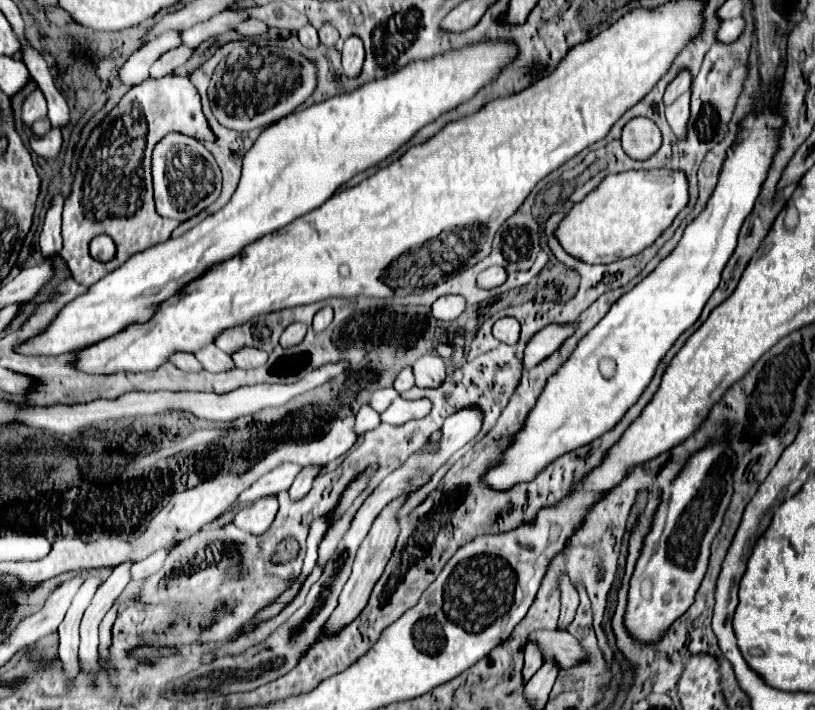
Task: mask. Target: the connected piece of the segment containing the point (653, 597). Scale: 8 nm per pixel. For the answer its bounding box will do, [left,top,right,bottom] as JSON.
[625,443,735,643]

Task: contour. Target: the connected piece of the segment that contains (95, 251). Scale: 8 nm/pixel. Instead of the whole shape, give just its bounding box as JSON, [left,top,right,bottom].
[91,235,116,261]

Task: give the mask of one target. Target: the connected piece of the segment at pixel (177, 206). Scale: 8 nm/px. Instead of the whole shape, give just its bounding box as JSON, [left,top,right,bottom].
[151,133,221,221]

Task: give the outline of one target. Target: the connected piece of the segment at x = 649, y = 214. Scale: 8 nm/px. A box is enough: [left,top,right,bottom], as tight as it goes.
[555,169,689,263]

